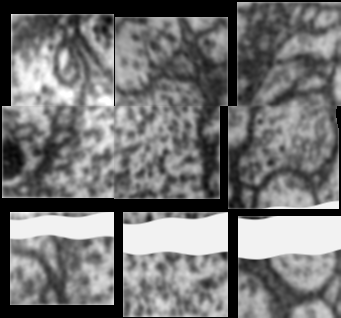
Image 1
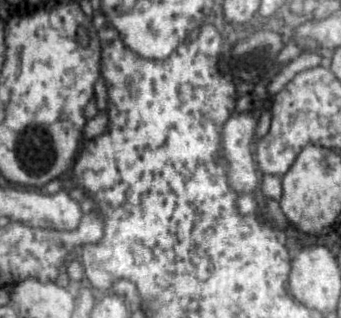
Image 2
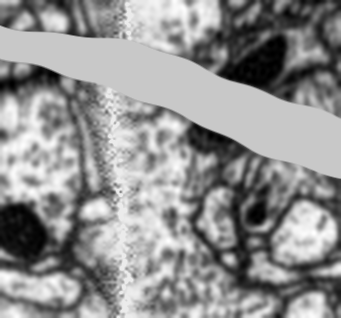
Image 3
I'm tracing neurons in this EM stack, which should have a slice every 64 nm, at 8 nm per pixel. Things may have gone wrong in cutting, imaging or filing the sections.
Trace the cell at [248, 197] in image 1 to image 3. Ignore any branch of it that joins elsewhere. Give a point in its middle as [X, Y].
[251, 243]

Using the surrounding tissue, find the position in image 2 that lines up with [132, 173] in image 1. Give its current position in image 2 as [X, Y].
[163, 173]

